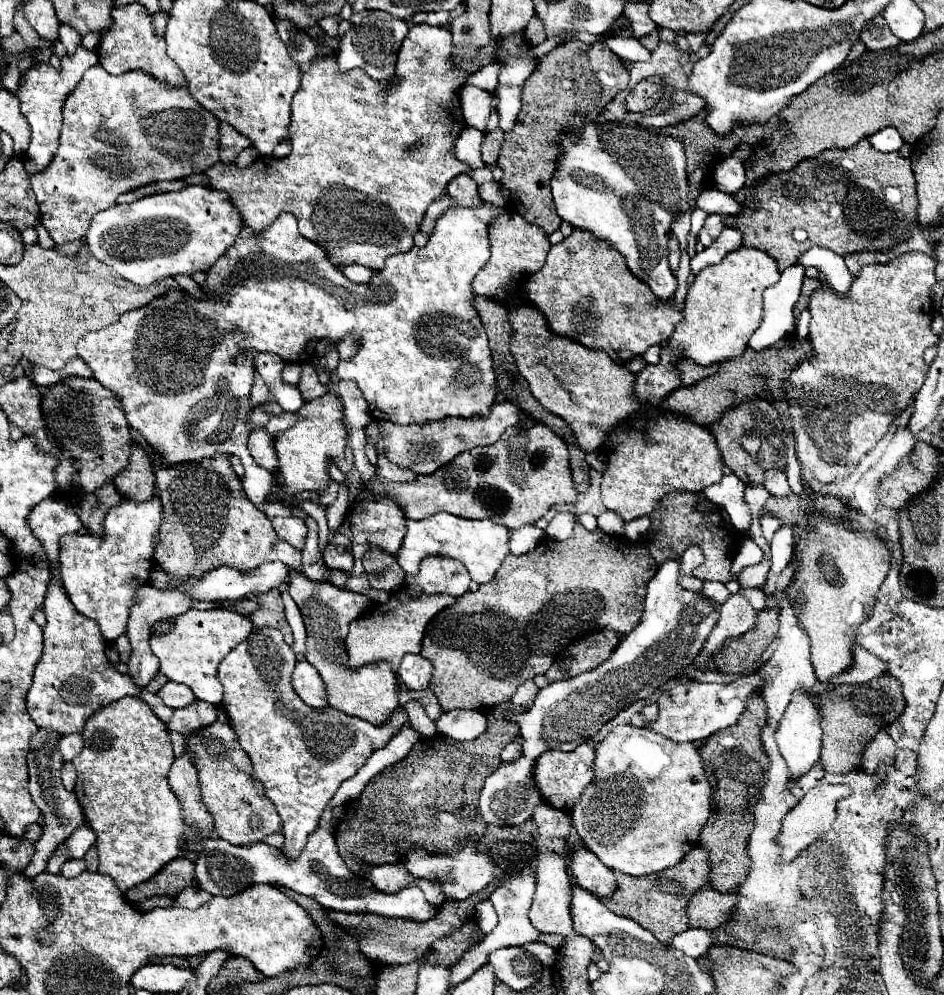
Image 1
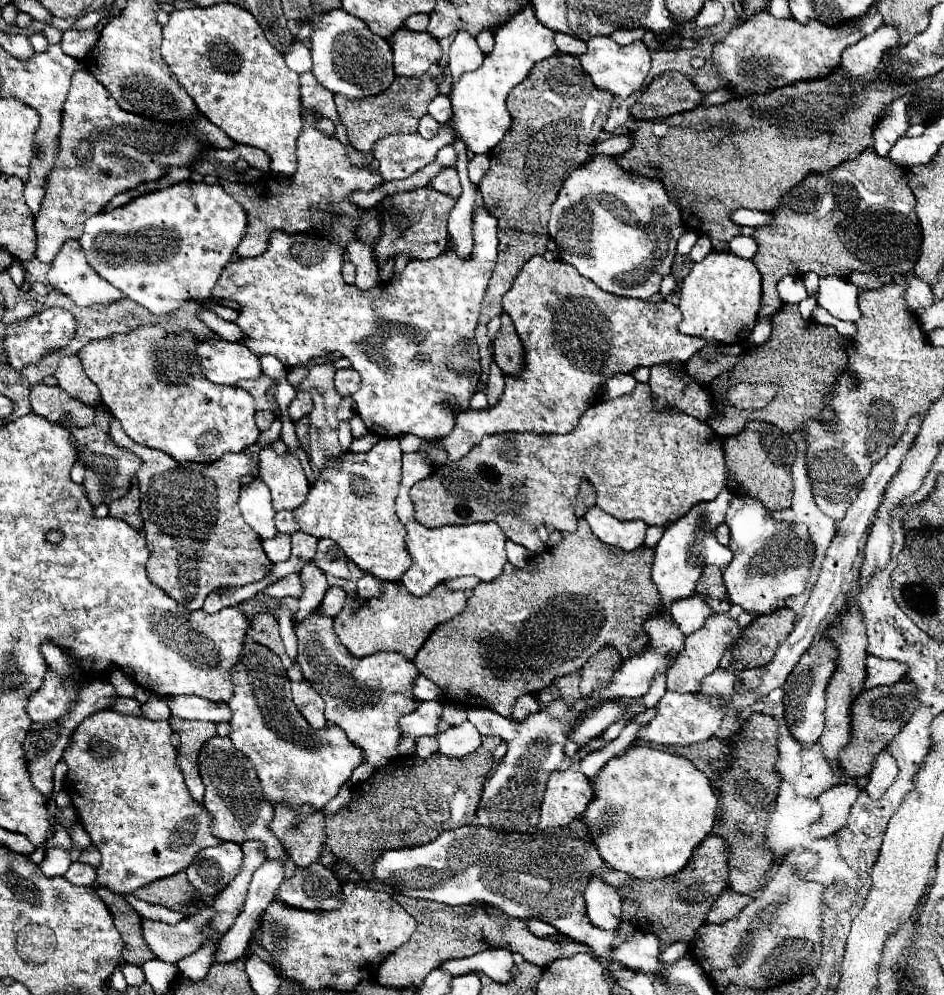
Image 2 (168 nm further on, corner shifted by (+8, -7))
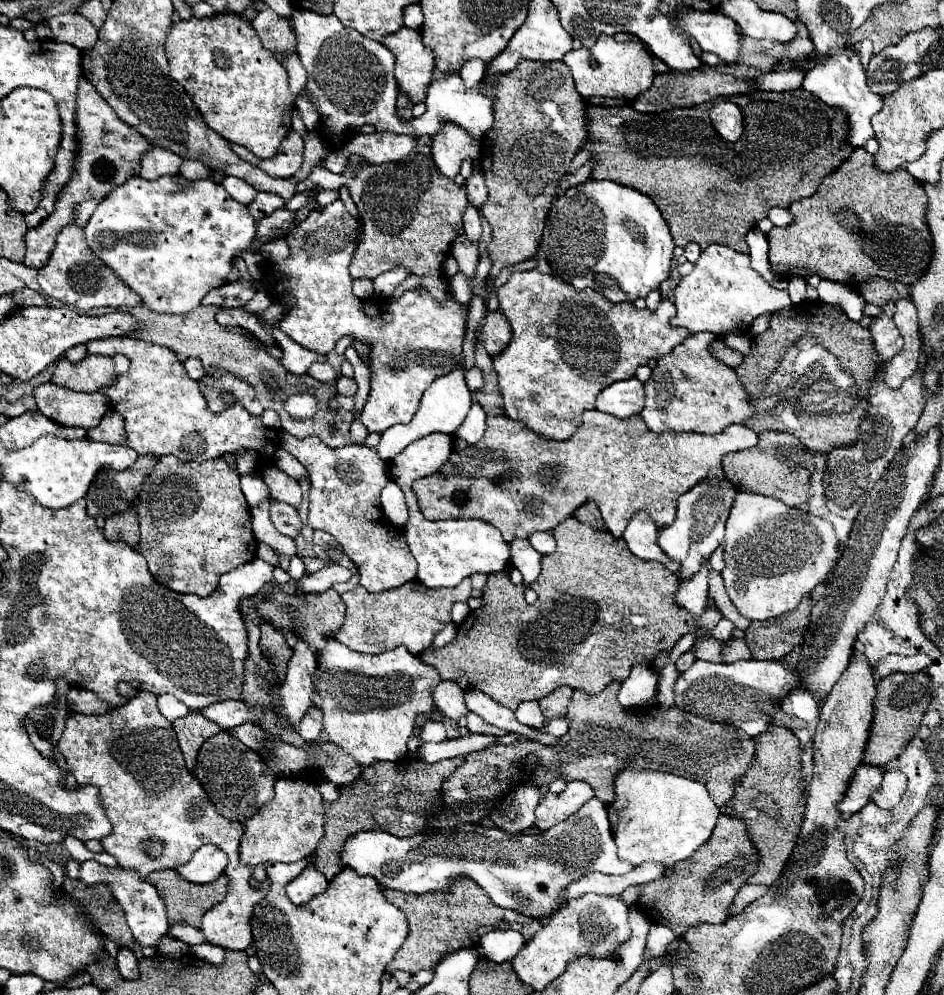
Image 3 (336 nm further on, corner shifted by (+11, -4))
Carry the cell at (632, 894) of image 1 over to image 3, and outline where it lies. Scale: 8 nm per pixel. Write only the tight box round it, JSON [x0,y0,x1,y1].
[638,814,758,936]

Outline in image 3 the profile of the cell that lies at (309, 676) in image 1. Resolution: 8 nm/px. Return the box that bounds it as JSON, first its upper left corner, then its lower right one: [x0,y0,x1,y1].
[298,706,322,740]

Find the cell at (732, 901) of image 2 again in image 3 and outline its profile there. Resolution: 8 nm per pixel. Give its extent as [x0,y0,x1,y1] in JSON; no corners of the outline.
[728,884,766,916]

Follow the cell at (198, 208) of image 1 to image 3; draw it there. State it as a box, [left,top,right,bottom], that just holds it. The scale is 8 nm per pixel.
[84,174,256,314]

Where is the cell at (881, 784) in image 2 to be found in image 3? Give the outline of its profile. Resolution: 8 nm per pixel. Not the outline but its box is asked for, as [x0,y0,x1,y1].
[872,768,906,808]

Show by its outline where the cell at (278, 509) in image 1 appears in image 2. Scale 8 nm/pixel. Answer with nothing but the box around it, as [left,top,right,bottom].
[275,511,299,535]

